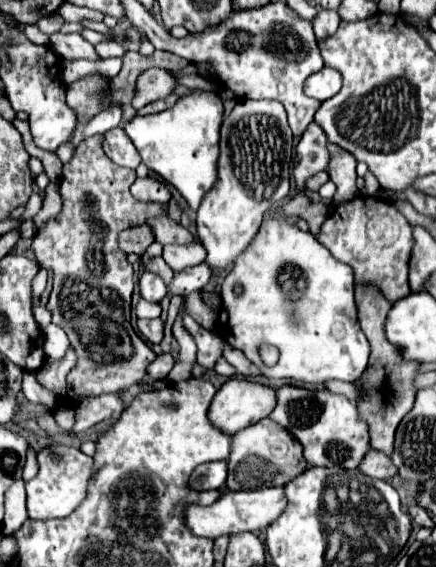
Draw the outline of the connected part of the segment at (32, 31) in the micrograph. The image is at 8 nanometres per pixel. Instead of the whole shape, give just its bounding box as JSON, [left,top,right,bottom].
[22,25,49,45]

